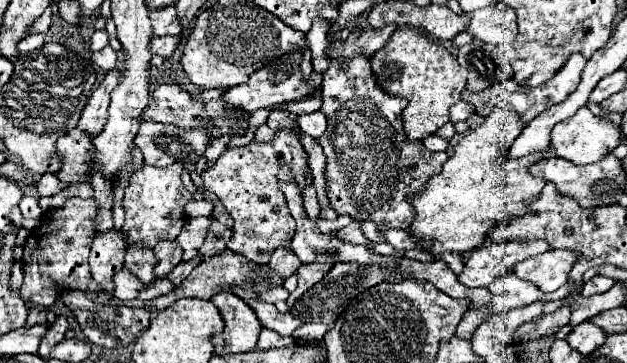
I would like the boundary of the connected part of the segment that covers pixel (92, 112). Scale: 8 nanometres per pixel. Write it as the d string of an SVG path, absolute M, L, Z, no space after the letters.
M121 70L107 72L105 80L97 86L97 90L91 94L87 106L81 112L81 120L79 120L77 126L81 130L85 130L85 134L89 134L89 138L95 138L97 134L101 134L101 130L105 126L107 108L109 108L109 94L117 86L119 74L121 74Z

